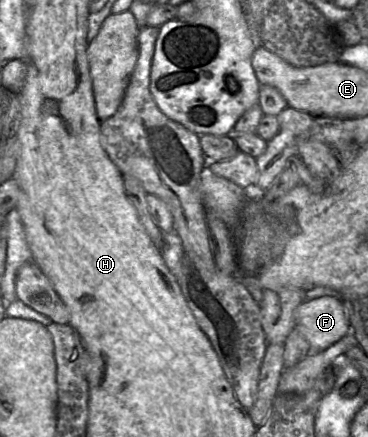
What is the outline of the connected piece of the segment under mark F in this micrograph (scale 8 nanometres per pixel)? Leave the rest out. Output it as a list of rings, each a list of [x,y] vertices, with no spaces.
[[[335,296],[304,300],[295,311],[295,327],[308,340],[309,354],[315,354],[351,332],[350,314]]]

